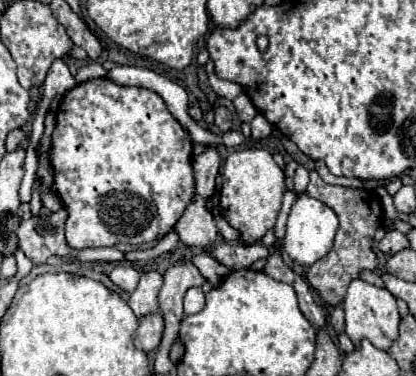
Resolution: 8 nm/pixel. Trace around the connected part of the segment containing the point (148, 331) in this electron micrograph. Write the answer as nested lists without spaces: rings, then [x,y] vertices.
[[[151,313],[139,319],[139,329],[135,333],[135,347],[149,353],[155,351],[163,335],[163,317],[159,313]]]

